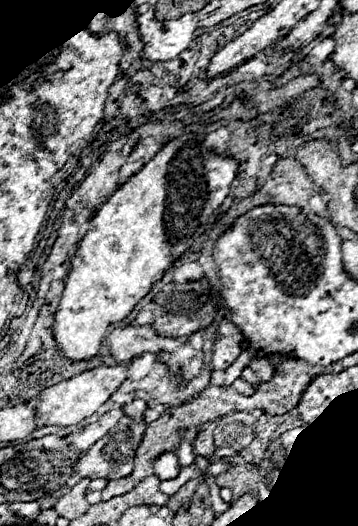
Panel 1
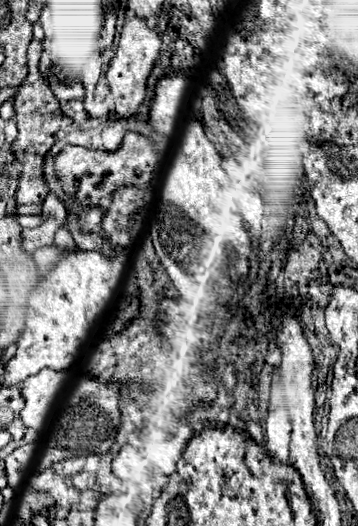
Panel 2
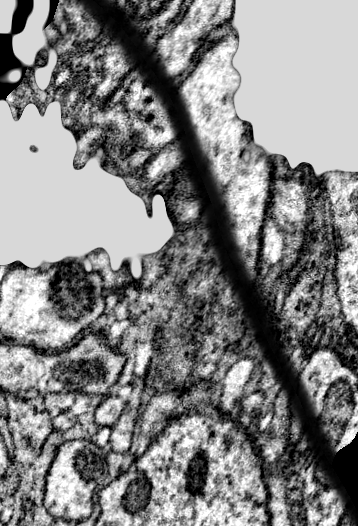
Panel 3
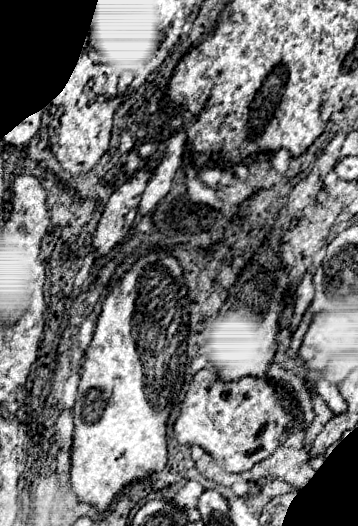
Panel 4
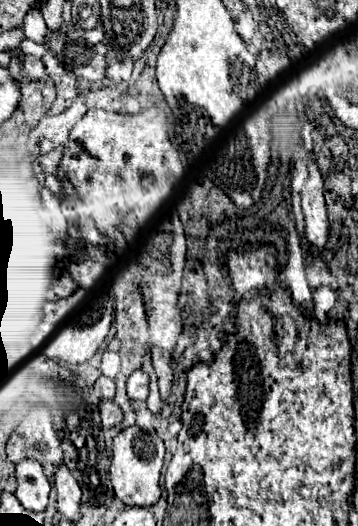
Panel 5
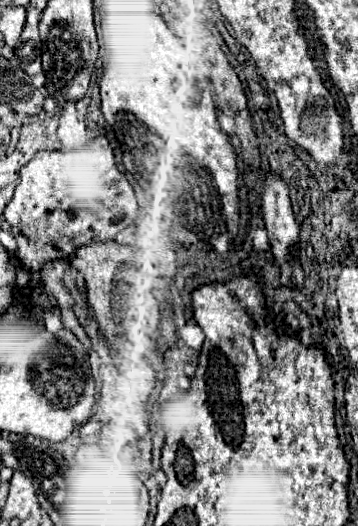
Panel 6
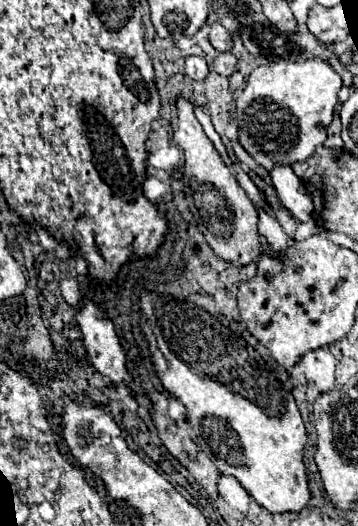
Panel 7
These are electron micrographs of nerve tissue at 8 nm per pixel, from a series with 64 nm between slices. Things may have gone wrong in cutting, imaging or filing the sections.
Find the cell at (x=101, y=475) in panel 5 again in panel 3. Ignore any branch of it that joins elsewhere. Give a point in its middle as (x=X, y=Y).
(x=28, y=425)

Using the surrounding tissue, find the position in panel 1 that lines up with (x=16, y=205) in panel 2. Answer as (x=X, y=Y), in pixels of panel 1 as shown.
(x=250, y=404)

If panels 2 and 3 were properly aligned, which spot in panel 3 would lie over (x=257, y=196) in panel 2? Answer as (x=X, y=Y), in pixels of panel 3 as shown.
(x=284, y=249)

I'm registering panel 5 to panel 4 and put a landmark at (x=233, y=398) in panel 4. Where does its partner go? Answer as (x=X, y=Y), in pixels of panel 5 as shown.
(x=134, y=171)

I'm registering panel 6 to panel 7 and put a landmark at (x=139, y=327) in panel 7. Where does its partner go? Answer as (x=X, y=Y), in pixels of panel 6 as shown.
(x=235, y=203)

